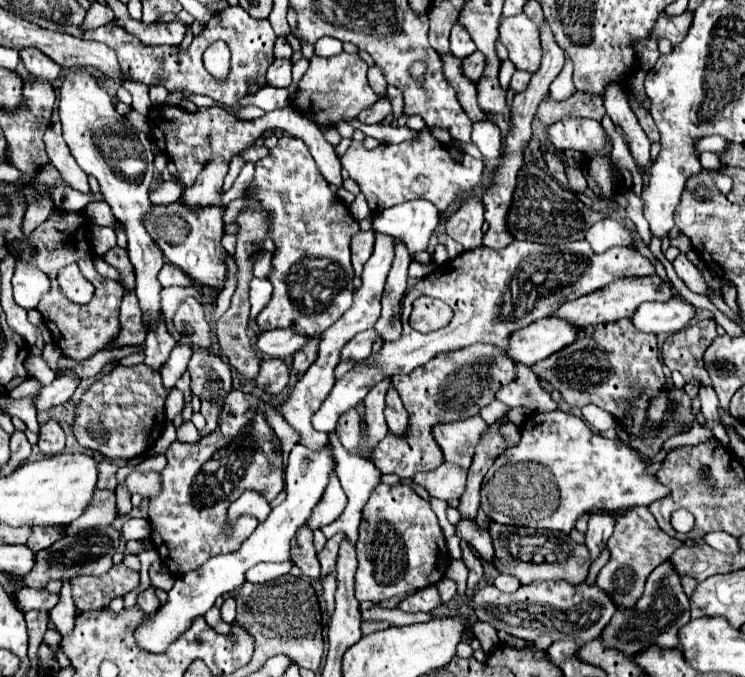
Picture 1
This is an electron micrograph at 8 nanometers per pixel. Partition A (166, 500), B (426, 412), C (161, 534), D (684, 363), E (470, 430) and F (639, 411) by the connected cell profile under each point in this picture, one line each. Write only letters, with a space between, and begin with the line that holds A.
A C
B
D
E
F

